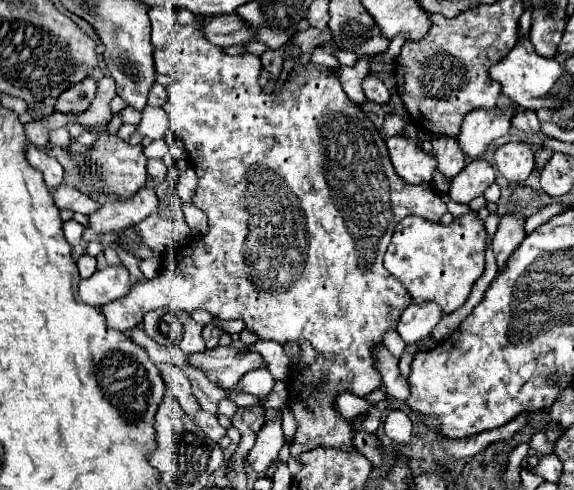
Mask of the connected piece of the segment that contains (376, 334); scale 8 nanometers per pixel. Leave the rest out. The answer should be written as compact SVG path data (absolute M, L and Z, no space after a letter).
M194 22L190 26L178 26L178 32L174 34L174 56L176 56L176 64L186 64L186 62L206 62L212 64L208 70L198 68L198 66L184 66L178 68L178 78L174 80L174 84L178 84L178 90L170 90L170 108L168 108L168 116L170 116L170 124L172 124L172 132L184 142L190 162L194 164L196 174L198 174L198 188L194 194L194 206L198 206L202 212L206 212L208 216L208 234L202 238L194 238L188 246L185 245L177 249L171 249L164 257L163 266L160 274L152 280L146 282L136 282L132 286L132 292L120 300L114 300L110 304L106 304L104 316L110 328L114 330L130 330L136 324L142 322L142 316L150 310L156 308L176 308L176 310L184 310L184 312L192 312L194 308L204 308L208 310L212 316L230 320L230 318L238 318L246 324L246 328L250 332L254 332L260 340L274 340L280 344L286 342L298 342L300 346L300 354L290 358L290 378L288 378L288 392L290 392L290 410L292 416L298 424L296 430L296 438L290 444L290 456L298 458L302 452L308 452L312 448L318 446L330 446L330 448L340 448L344 452L354 452L354 424L350 420L346 420L334 406L336 396L340 392L350 392L356 394L360 398L366 398L372 390L380 388L382 384L382 376L376 370L376 360L374 360L374 350L382 348L382 336L388 330L396 330L398 318L402 314L404 308L408 308L412 304L412 296L408 296L408 290L394 278L388 274L388 270L384 268L384 254L386 248L390 244L392 232L396 228L396 224L414 214L414 216L422 216L430 222L438 222L448 210L446 204L442 202L442 198L436 194L436 190L430 184L404 184L404 180L400 180L400 176L396 176L390 158L388 158L388 150L384 140L380 138L380 132L376 130L376 126L372 124L372 120L360 110L358 104L354 104L346 92L342 90L338 78L324 70L322 66L310 64L310 66L300 66L298 74L292 74L286 84L282 86L280 92L276 94L264 94L260 84L258 84L258 76L262 70L260 58L254 54L244 54L244 56L226 56L222 48L212 46L210 42L206 42L202 30L200 30L200 22Z

